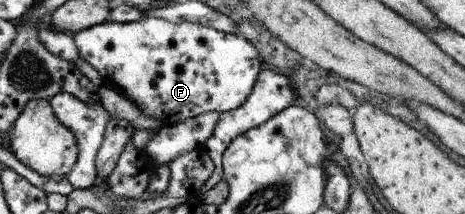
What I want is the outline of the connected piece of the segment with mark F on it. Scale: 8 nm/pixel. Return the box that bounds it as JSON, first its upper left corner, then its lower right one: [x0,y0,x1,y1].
[71,16,261,126]

